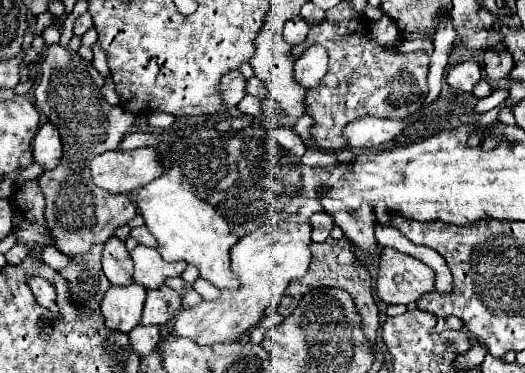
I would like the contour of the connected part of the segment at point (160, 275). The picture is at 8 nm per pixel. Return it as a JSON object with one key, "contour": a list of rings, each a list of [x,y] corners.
{"contour":[[[137,245],[131,251],[131,257],[135,261],[133,281],[147,289],[161,287],[167,277],[179,277],[187,267],[185,261],[175,261],[175,263],[163,261],[157,249],[149,249],[145,245]]]}

